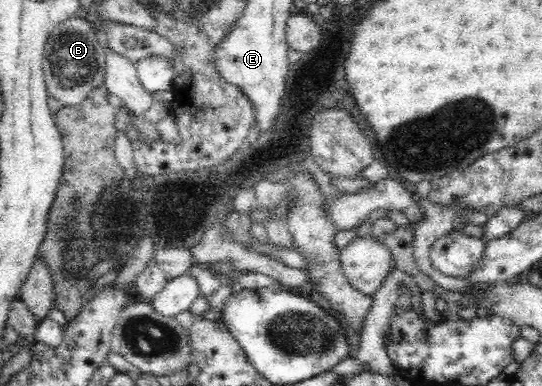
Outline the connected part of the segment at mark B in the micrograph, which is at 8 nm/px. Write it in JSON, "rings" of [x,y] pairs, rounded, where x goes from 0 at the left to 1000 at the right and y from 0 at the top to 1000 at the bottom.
{"rings":[[[138,41],[101,67],[83,114],[79,174],[89,246],[125,280],[146,275],[172,233],[192,223],[196,135],[186,122],[164,47]]]}

